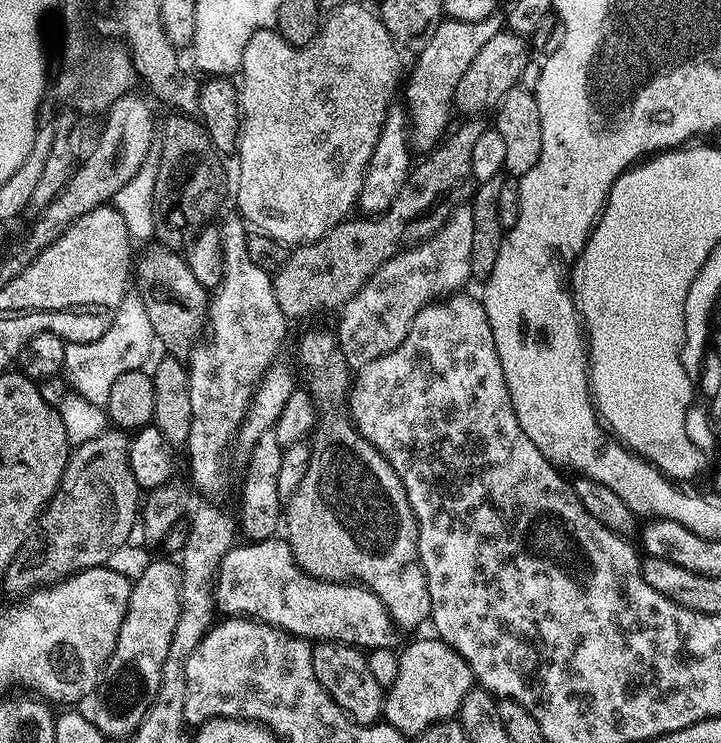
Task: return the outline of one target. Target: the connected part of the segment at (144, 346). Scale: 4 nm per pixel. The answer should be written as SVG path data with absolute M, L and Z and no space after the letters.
M136 294L125 295L114 314L114 322L98 338L89 344L65 343L66 358L64 359L63 375L66 377L71 391L90 403L107 405L110 389L120 375L135 368L143 369L148 355L157 343L154 330L151 329L149 315L140 297Z

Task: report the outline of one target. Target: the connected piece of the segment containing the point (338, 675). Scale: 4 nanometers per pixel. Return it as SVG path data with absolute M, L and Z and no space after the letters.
M320 642L312 649L314 674L318 682L330 694L330 698L356 724L374 724L384 715L386 690L378 684L370 672L368 657L361 649L350 644Z

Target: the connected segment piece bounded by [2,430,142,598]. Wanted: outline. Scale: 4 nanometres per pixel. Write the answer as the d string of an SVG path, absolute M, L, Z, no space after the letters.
M107 430L71 449L62 482L36 521L34 535L18 550L2 578L6 595L27 598L32 592L50 588L75 572L107 565L111 561L108 559L131 538L132 527L137 527L142 507L142 489L138 482L134 482L134 474L130 470L128 441L129 437L123 431Z

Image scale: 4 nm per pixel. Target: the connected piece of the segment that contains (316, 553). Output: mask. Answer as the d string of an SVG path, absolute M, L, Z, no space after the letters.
M306 333L296 344L296 360L300 363L299 379L302 384L304 379L303 387L312 394L324 393L318 396L322 405L322 418L317 419L310 437L306 478L302 478L296 493L286 500L286 539L292 546L294 558L305 572L320 580L353 580L364 585L384 603L392 615L393 623L401 629L414 628L423 620L425 623L432 614L432 599L424 567L420 565L416 515L412 512L406 490L390 462L386 462L384 455L358 431L346 415L350 372L337 333Z

